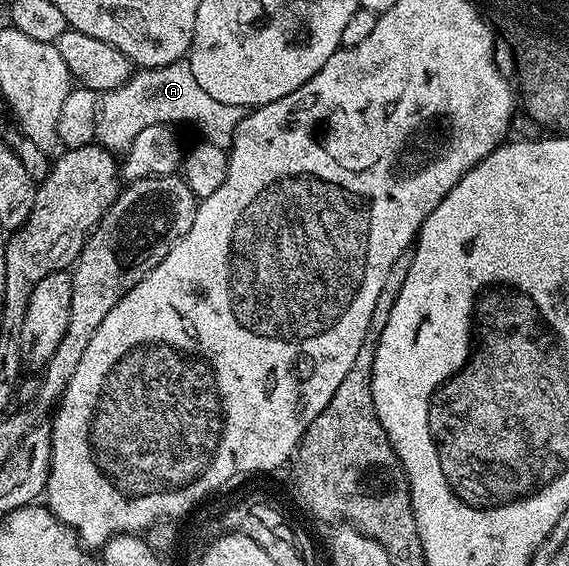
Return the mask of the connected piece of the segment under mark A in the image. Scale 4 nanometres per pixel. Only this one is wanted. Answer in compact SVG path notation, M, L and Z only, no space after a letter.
M180 60L173 64L158 66L152 70L136 69L121 88L113 88L102 95L97 106L95 136L98 145L112 152L125 152L137 140L144 128L153 124L180 124L188 122L199 129L199 138L230 151L237 124L249 113L248 107L237 104L221 104L221 100L209 96L193 77L190 61Z

